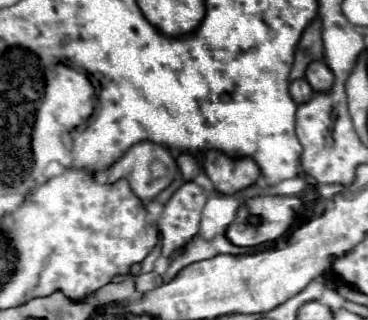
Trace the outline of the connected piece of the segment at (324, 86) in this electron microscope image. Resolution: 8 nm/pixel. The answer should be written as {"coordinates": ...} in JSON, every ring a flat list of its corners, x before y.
{"coordinates":[[312,61,306,69,306,81,312,85,314,91,328,91,334,83,334,73,324,61]]}

